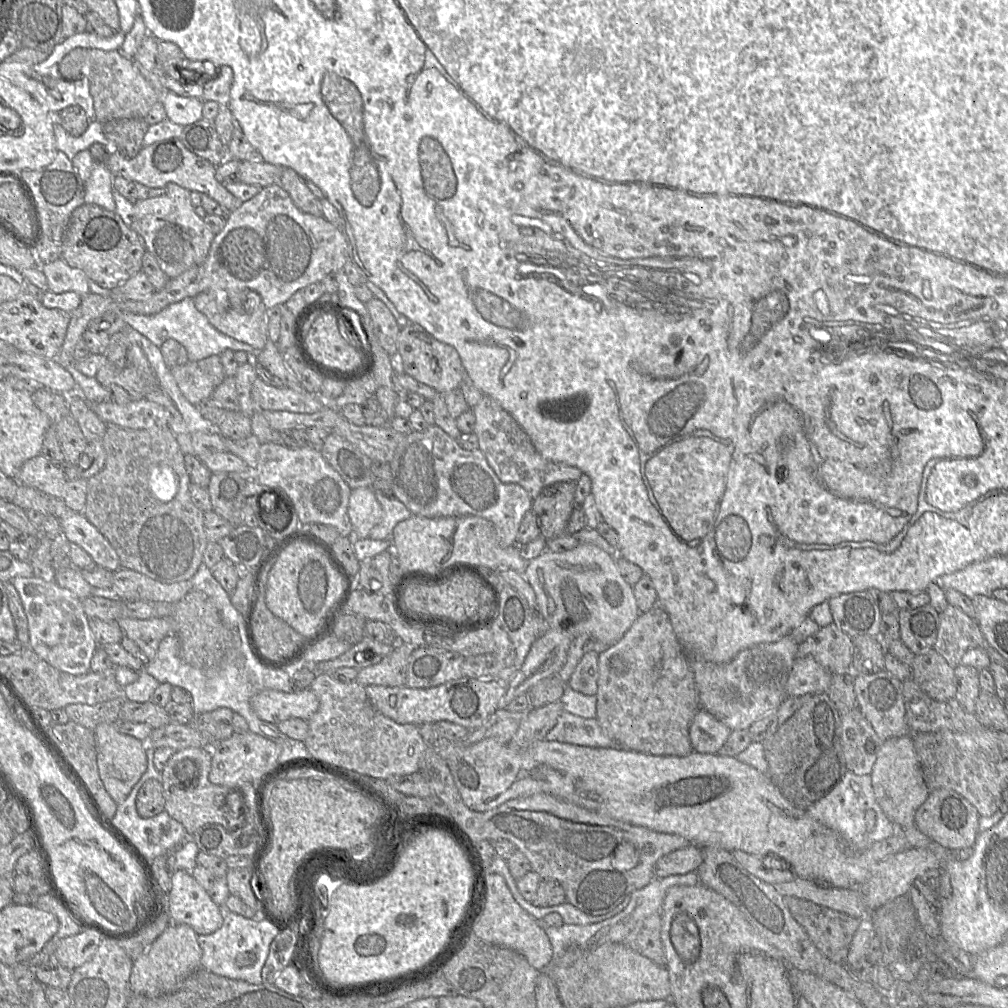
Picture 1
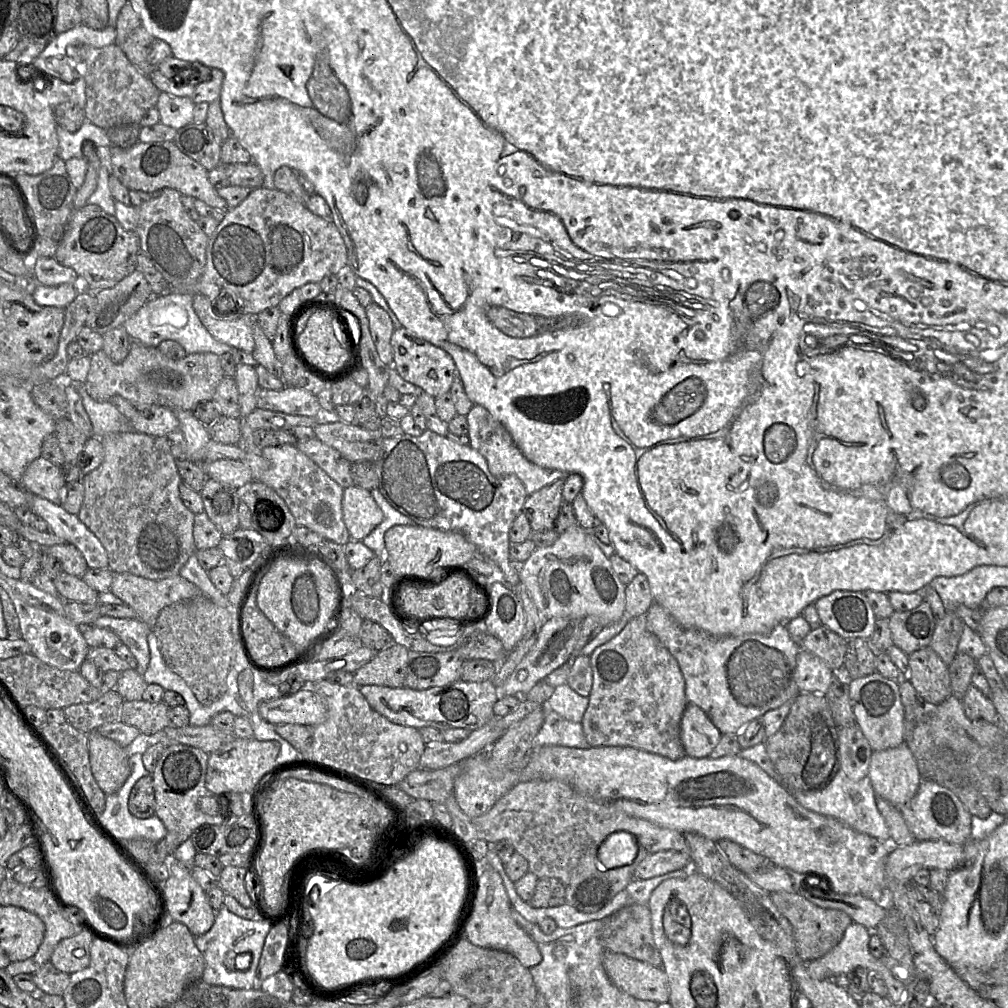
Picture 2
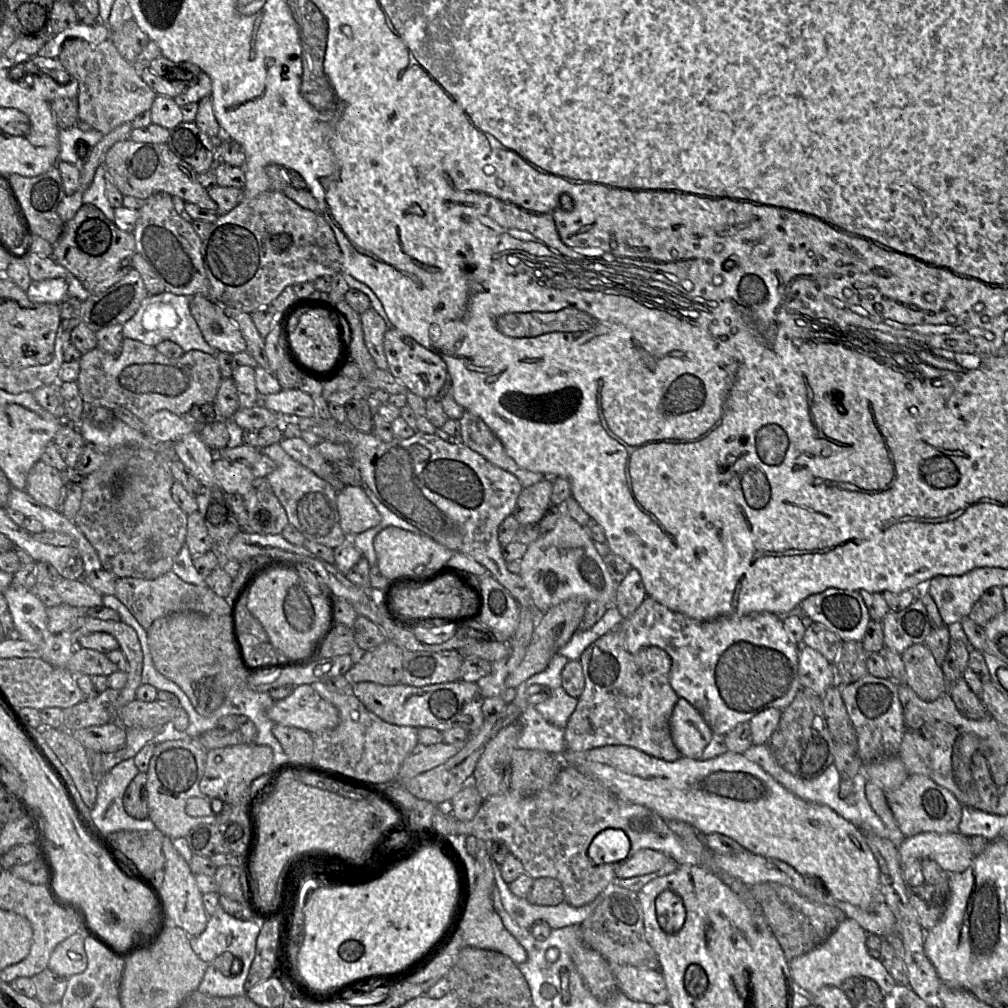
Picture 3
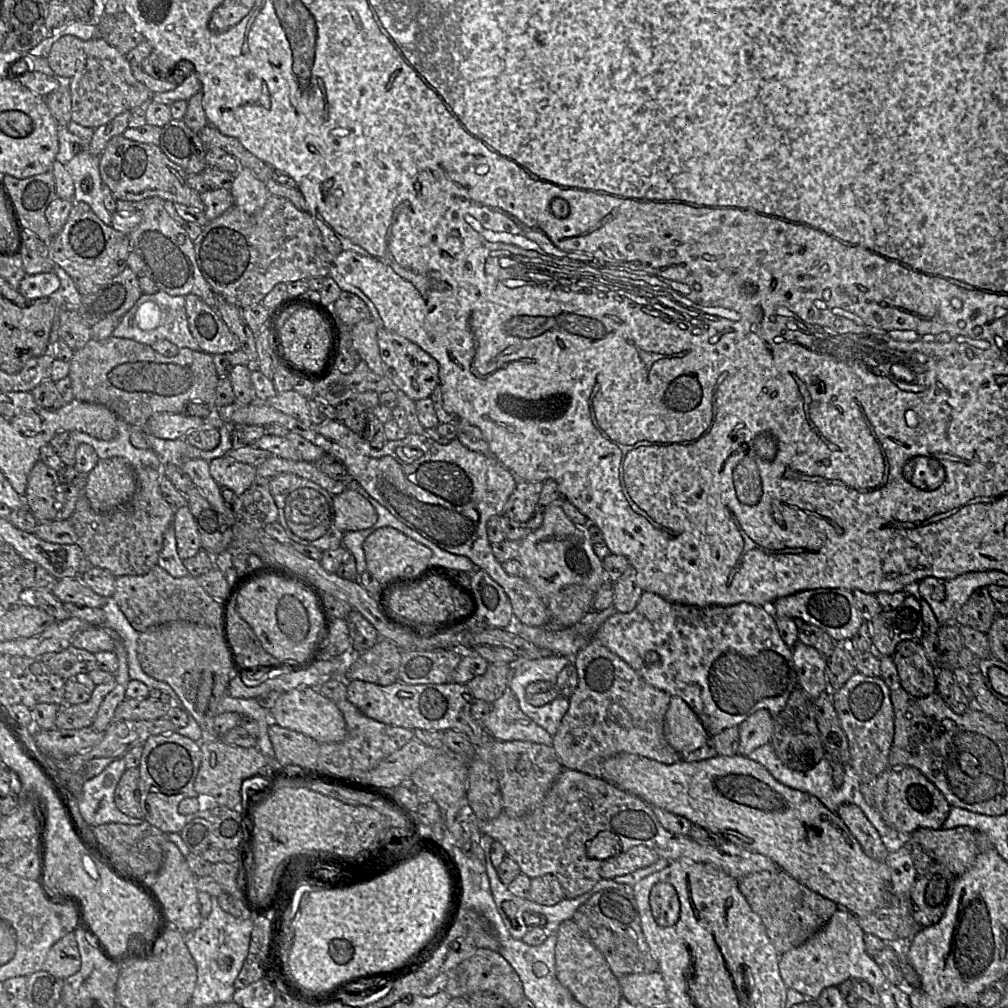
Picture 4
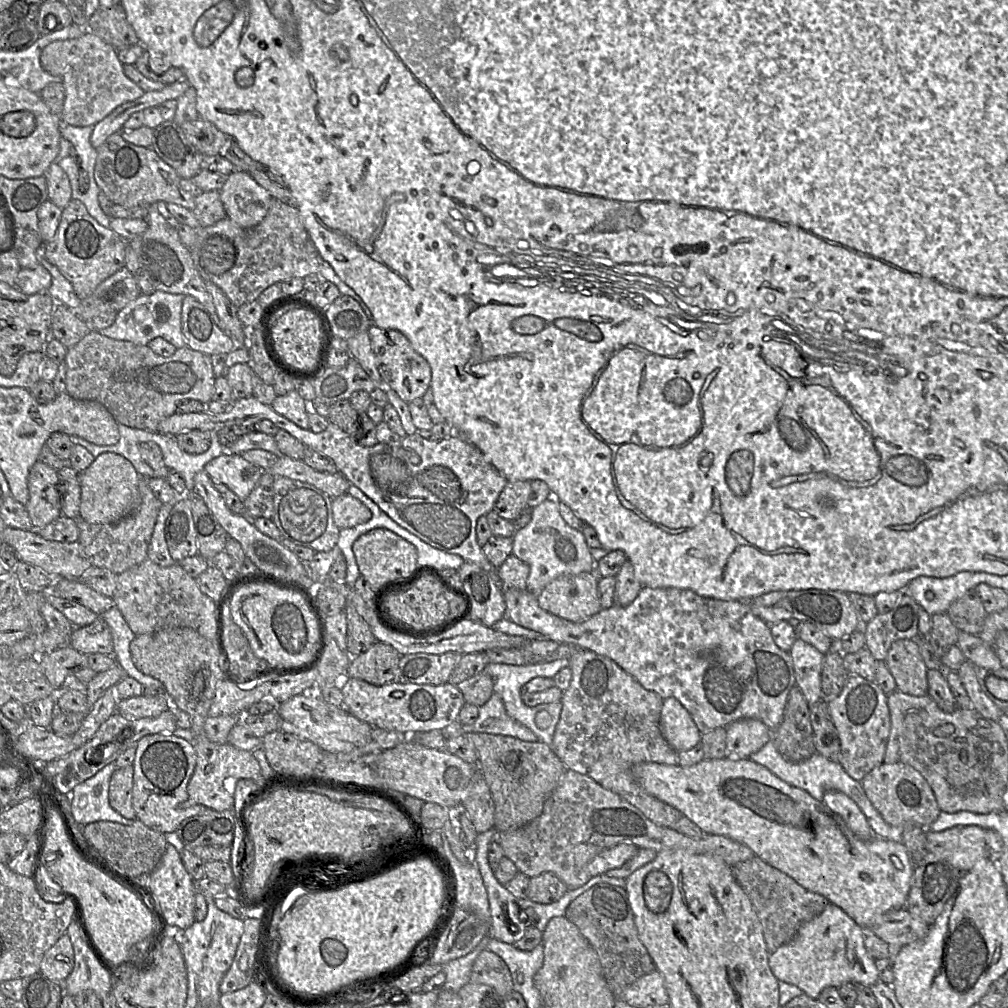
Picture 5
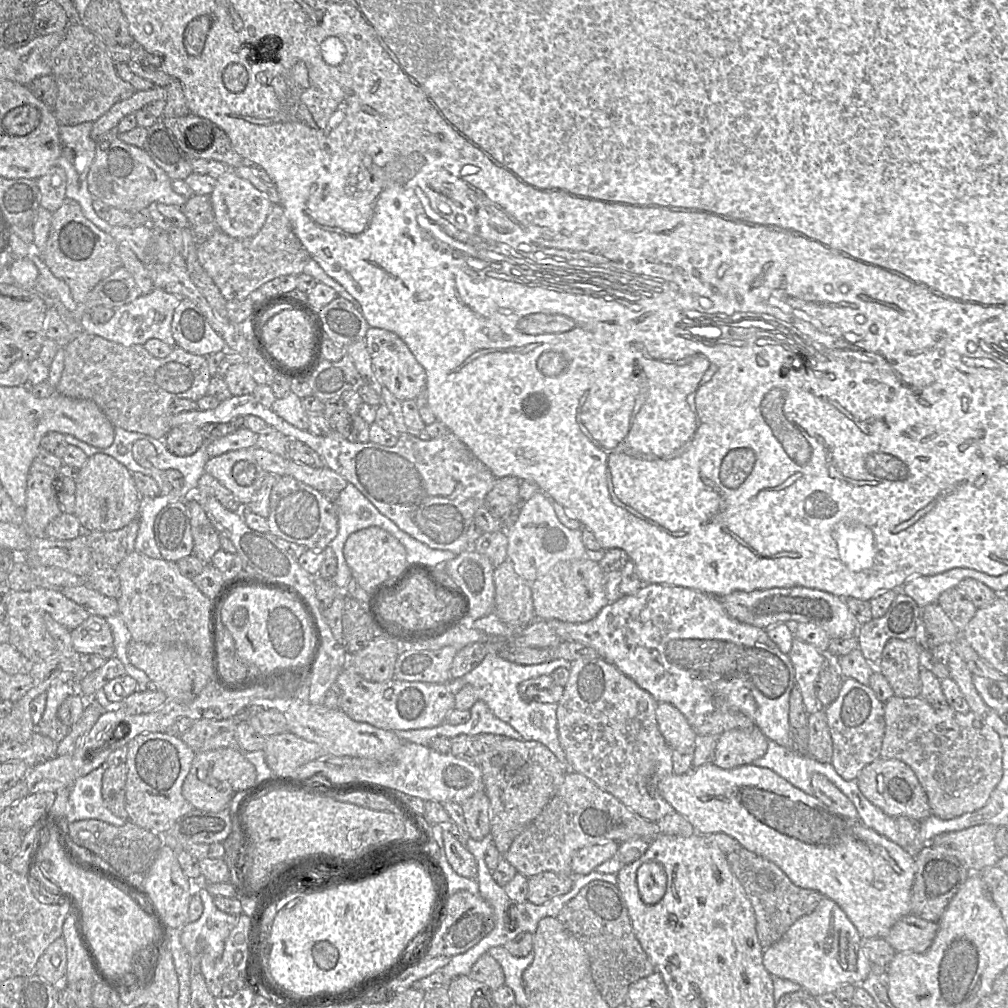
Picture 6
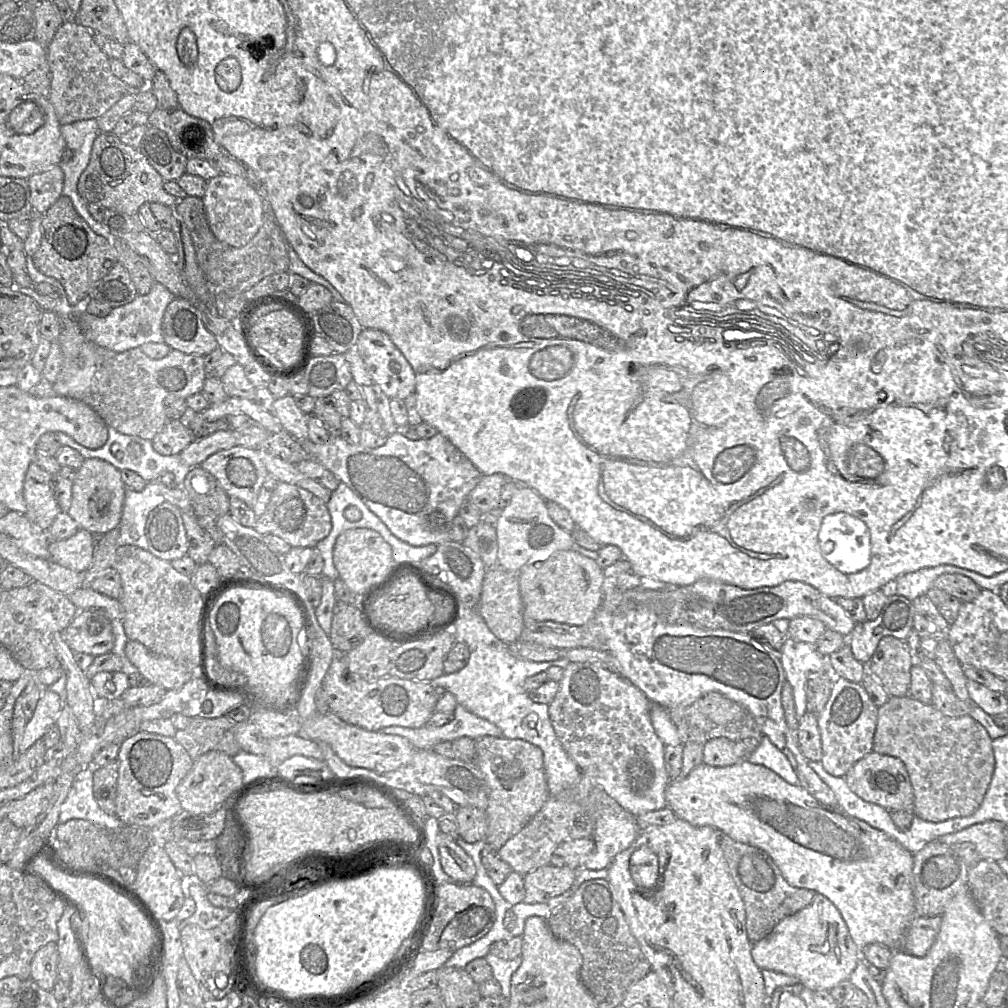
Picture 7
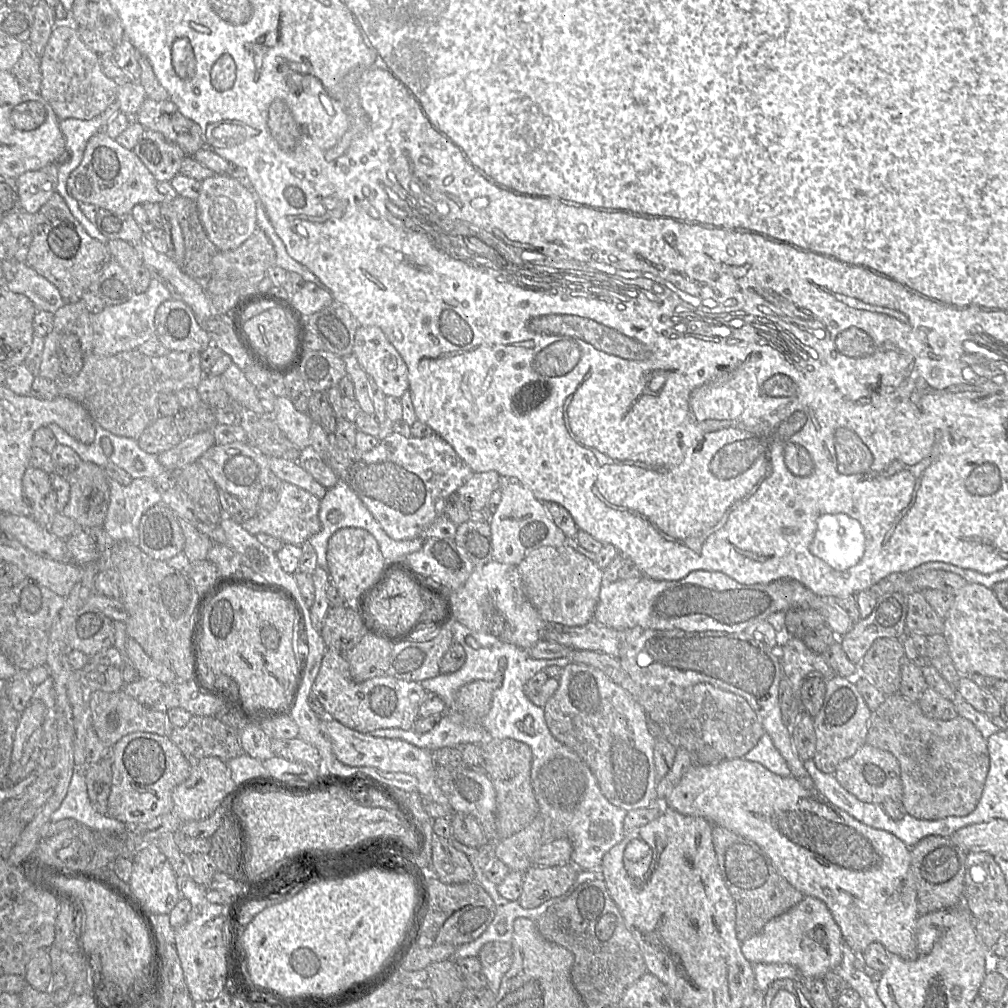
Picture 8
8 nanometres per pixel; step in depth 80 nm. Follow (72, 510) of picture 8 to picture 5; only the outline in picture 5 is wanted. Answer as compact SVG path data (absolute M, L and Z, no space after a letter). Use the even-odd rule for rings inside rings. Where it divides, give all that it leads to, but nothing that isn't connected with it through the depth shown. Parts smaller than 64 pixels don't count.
M115 453L95 457L80 475L80 518L92 524L112 524L129 516L140 504L139 481L140 475L125 457Z

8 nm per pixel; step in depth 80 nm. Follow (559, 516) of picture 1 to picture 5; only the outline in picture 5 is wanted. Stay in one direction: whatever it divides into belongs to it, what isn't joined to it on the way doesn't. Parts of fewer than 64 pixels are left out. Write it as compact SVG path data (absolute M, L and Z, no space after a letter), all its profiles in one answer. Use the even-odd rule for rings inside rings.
M508 481L492 511L504 519L515 521L528 507L530 492L530 481Z

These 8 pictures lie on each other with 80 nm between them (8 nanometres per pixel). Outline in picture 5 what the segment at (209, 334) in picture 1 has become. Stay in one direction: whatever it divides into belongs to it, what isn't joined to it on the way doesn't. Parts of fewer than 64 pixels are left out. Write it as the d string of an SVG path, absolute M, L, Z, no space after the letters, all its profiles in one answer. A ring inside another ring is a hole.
M155 290L152 294L140 294L117 312L114 323L100 330L103 336L137 345L148 345L156 337L161 337L177 349L187 346L181 328L182 303L185 295L171 294Z

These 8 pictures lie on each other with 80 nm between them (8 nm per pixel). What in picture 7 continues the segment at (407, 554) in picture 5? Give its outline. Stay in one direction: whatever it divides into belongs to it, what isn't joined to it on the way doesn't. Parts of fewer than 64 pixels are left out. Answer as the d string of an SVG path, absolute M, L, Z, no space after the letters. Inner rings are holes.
M357 528L342 532L335 541L333 563L339 579L355 595L362 597L374 585L389 579L400 562L394 562L391 546L372 529Z

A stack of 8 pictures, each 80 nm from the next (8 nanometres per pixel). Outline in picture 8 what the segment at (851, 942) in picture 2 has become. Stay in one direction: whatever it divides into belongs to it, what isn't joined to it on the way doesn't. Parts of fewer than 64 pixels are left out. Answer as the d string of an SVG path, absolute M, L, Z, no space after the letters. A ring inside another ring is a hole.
M805 896L787 912L771 919L763 929L741 943L744 957L752 964L791 964L809 981L822 979L842 961L843 938L839 926L826 904L815 897Z

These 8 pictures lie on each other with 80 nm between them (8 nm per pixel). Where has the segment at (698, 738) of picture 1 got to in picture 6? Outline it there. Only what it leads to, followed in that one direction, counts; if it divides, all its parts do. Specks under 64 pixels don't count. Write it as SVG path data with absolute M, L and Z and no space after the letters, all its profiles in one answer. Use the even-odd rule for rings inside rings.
M658 703L656 720L666 743L673 749L687 749L694 745L696 733L686 717L669 703Z

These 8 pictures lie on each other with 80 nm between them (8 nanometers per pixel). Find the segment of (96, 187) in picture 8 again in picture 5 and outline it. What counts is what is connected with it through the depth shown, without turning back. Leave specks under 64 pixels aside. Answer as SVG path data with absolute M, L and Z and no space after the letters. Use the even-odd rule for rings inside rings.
M120 132L111 134L97 148L94 179L113 204L123 207L150 206L158 201L178 204L191 211L195 207L195 197L180 187L182 178L177 172L151 148L125 141Z

